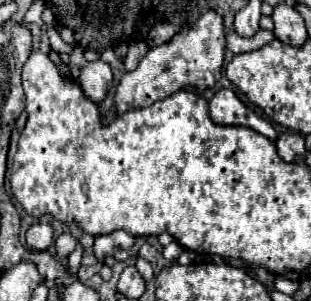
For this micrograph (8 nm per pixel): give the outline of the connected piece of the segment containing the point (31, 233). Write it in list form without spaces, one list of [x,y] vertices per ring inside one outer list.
[[[44,221],[34,223],[26,231],[26,245],[30,249],[36,249],[36,251],[46,251],[52,245],[52,227]]]

